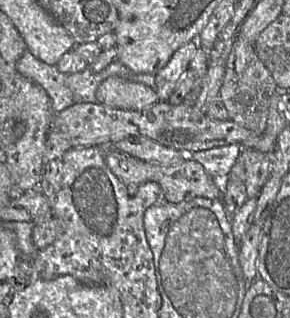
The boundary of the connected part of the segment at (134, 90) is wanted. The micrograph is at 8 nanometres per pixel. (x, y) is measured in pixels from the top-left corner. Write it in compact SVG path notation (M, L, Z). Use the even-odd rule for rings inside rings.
M118 76L106 78L95 96L97 103L123 110L141 110L159 101L155 89Z

